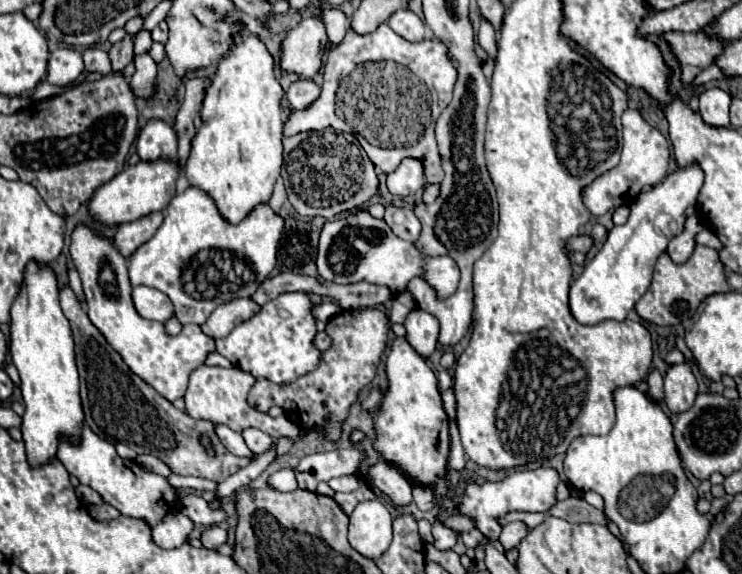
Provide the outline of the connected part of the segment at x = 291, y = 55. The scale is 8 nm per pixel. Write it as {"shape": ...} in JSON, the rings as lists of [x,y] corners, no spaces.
{"shape":[[[319,17],[301,21],[281,41],[281,69],[301,77],[313,77],[321,69],[321,55],[327,45],[325,25]]]}

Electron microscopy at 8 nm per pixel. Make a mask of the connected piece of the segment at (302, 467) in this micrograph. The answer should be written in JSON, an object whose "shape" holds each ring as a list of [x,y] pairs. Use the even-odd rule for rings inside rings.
{"shape":[[[337,449],[329,453],[313,453],[301,459],[295,467],[295,475],[301,489],[315,491],[319,481],[329,481],[331,477],[359,473],[365,461],[361,449]]]}

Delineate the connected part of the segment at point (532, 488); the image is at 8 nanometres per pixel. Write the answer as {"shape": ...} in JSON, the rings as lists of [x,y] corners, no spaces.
{"shape":[[[551,467],[527,469],[527,471],[513,471],[503,481],[487,481],[483,485],[465,479],[465,491],[457,503],[457,509],[463,516],[474,518],[476,528],[491,541],[499,539],[501,523],[499,517],[511,511],[527,511],[527,513],[547,513],[557,503],[557,485],[561,477]]]}

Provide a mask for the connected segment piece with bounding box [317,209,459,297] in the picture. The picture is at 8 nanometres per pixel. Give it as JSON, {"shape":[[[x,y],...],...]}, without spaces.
{"shape":[[[359,209],[343,219],[327,221],[321,229],[317,269],[325,281],[333,283],[357,283],[367,281],[385,285],[393,295],[405,291],[413,277],[425,277],[441,297],[453,295],[459,283],[459,267],[449,257],[423,257],[413,243],[407,243],[393,235],[391,227],[383,219],[375,219],[367,209]]]}

